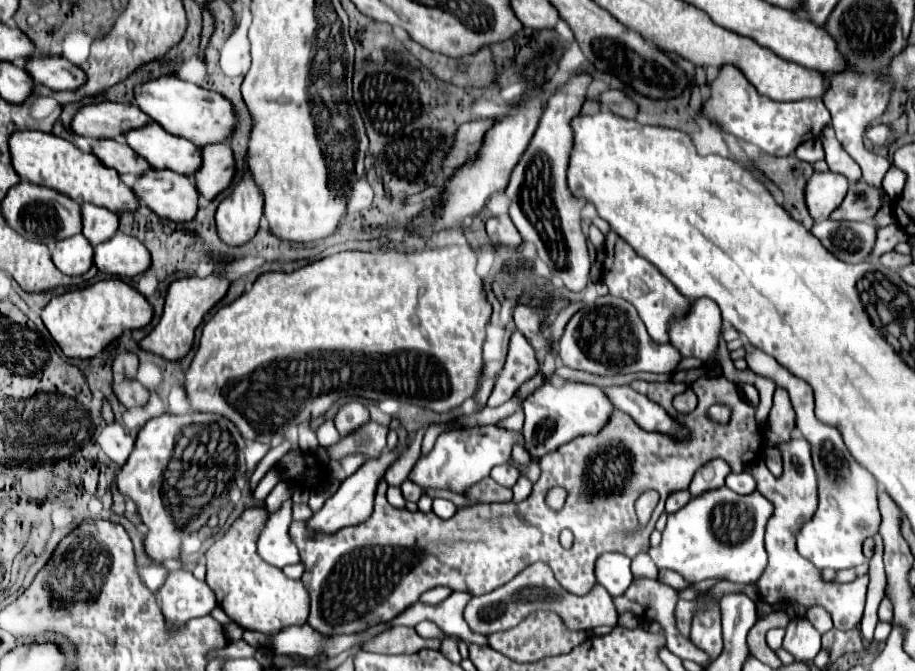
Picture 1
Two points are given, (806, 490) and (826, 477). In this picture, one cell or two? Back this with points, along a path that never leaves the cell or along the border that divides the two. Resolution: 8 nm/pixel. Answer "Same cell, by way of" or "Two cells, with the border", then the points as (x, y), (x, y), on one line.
Two cells, with the border (801, 436), (805, 437), (810, 444), (812, 461), (817, 475), (818, 508), (813, 519), (809, 520), (799, 530), (799, 533), (796, 535), (796, 544)

